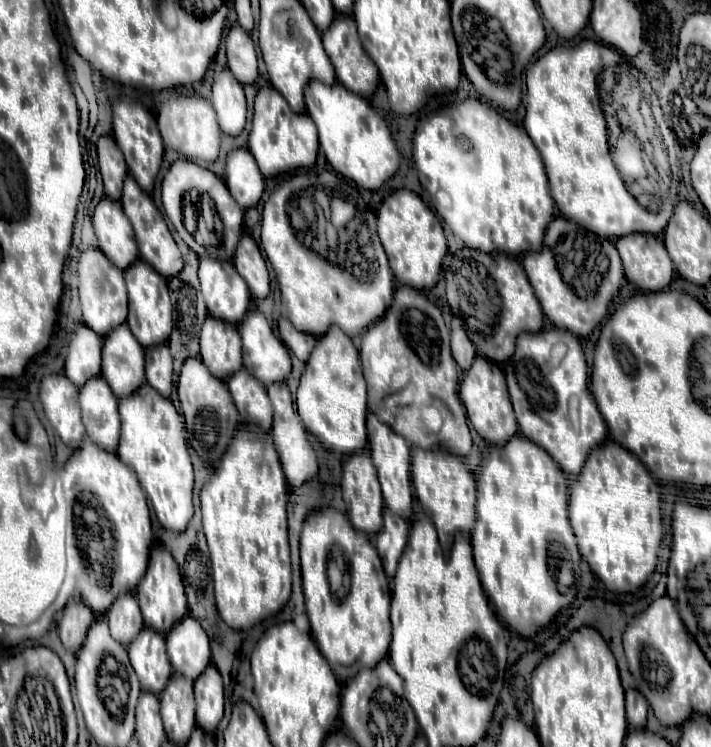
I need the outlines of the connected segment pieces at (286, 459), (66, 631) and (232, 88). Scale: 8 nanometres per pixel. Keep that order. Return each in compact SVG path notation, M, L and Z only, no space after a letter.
M284 381L280 385L268 385L268 397L270 397L272 409L274 409L274 423L272 423L274 445L276 445L276 451L280 453L280 463L282 463L288 485L298 487L298 485L302 485L304 481L312 479L318 473L316 453L314 453L312 443L308 441L306 427L302 425L300 415L294 411L294 401L292 401L288 385Z
M72 601L70 605L66 605L58 621L58 635L64 647L76 651L82 645L92 621L94 621L94 613L84 601Z
M228 67L214 75L210 101L216 109L220 129L228 135L238 135L246 125L246 99L244 87Z

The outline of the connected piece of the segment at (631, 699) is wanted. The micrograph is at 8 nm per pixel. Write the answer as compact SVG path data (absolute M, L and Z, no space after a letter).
M638 689L626 691L626 719L632 729L644 729L648 713L648 701Z

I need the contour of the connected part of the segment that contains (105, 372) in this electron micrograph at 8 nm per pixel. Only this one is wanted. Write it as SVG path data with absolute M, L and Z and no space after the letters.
M128 325L112 329L104 337L102 347L102 377L108 381L116 397L134 393L144 379L144 347L132 337Z

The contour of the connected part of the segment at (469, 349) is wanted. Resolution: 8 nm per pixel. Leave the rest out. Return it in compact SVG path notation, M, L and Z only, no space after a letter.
M460 325L452 327L452 355L464 371L472 365L472 361L476 357L476 349L474 349L470 337L466 335L464 327L460 327Z

